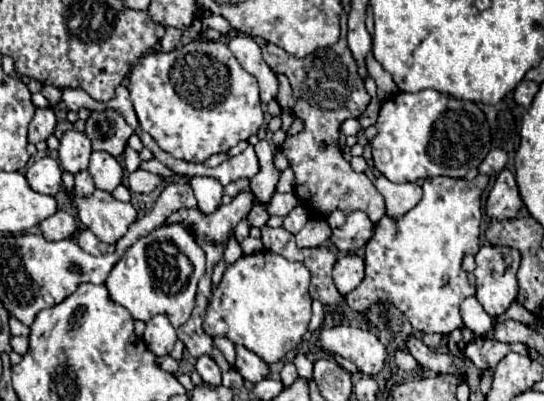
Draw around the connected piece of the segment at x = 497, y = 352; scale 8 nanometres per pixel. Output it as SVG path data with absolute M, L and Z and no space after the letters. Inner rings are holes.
M476 337L476 341L472 341L464 355L470 357L470 361L484 373L486 369L490 367L496 367L498 361L508 355L510 351L518 351L522 355L528 353L528 349L524 345L506 345L506 343L500 343L496 339L490 339L490 337Z

